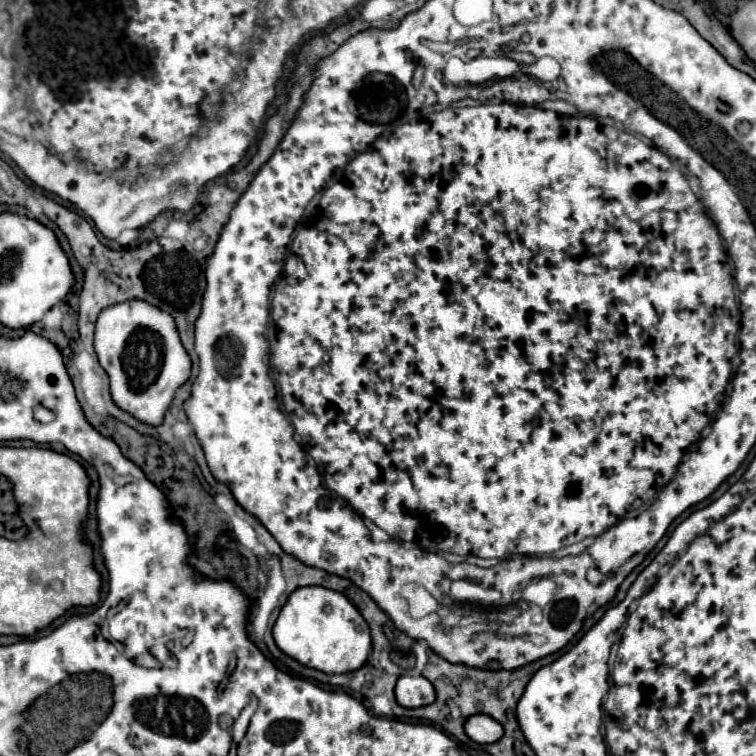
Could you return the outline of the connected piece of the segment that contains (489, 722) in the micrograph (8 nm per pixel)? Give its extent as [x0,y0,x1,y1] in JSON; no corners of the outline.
[465,715,503,745]

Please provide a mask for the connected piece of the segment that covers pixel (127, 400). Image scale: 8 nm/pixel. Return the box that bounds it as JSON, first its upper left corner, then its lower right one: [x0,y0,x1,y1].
[95,299,191,425]

